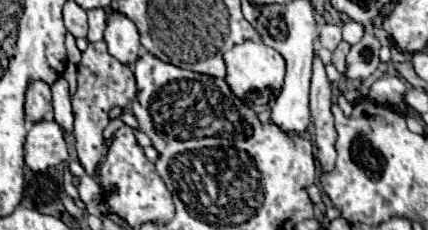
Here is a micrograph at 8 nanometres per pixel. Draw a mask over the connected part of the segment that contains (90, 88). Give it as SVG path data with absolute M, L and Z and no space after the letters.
M105 40L101 42L89 42L87 50L81 58L81 68L77 72L79 88L75 96L71 98L73 104L73 116L75 116L75 146L79 154L79 162L85 168L87 176L95 176L99 170L99 164L105 160L107 144L103 140L103 130L109 124L109 110L113 106L129 106L129 102L135 98L135 76L129 70L129 66L121 64L107 52Z

